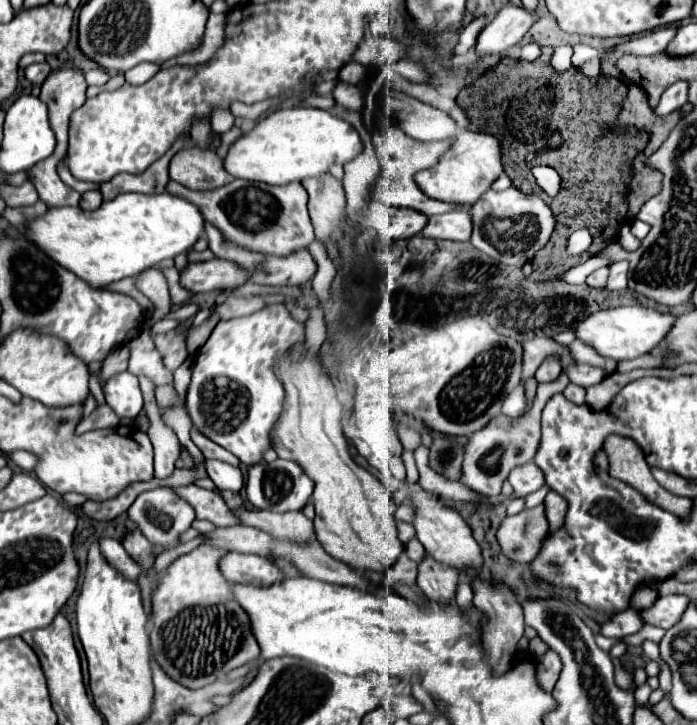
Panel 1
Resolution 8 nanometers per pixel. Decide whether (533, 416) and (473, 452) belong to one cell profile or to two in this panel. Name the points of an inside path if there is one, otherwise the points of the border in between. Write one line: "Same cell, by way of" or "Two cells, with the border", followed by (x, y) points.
Same cell, by way of (502, 435)

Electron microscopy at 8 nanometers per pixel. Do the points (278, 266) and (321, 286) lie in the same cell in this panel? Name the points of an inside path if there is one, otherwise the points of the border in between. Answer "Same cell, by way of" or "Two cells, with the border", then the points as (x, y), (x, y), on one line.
Two cells, with the border (307, 249), (311, 251), (312, 257), (315, 259), (317, 265), (316, 274), (314, 275), (314, 278), (310, 281)

